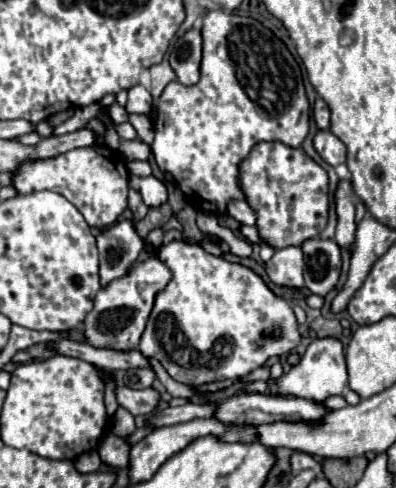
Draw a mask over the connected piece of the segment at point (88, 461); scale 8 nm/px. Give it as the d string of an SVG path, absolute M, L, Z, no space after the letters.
M86 452L74 460L74 466L78 472L96 472L102 466L102 462L96 452Z

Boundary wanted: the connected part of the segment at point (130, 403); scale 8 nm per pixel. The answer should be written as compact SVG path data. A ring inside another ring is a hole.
M116 386L116 400L122 408L126 408L128 412L132 412L134 416L138 414L150 414L160 396L156 390L152 388L144 388L144 390L132 390L132 388L126 388L126 386Z

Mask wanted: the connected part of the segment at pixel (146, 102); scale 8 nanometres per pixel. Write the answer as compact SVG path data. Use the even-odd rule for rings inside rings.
M134 86L128 90L126 112L128 114L148 114L152 110L152 96L144 86Z

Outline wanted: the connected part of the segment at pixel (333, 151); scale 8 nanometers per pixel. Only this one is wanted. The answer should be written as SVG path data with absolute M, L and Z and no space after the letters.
M320 130L314 136L314 148L332 166L346 162L346 146L330 130Z

